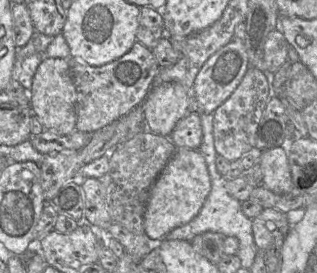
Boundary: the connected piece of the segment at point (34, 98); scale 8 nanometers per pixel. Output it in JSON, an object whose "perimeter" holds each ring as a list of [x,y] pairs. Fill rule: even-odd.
{"perimeter":[[[44,57],[29,90],[30,107],[44,130],[58,135],[71,134],[76,127],[76,90],[67,59]]]}

